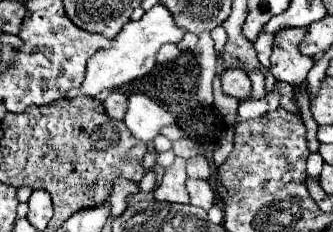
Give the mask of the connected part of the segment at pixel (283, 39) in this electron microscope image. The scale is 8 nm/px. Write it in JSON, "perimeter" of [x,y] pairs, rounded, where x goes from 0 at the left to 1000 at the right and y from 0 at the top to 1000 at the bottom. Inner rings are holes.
{"perimeter":[[[859,116],[853,134],[823,151],[823,194],[817,194],[817,237],[811,237],[811,306],[835,349],[871,358],[871,366],[901,366],[925,306],[937,297],[937,254],[901,237],[895,194],[919,151],[919,116],[889,125],[889,116]]]}

